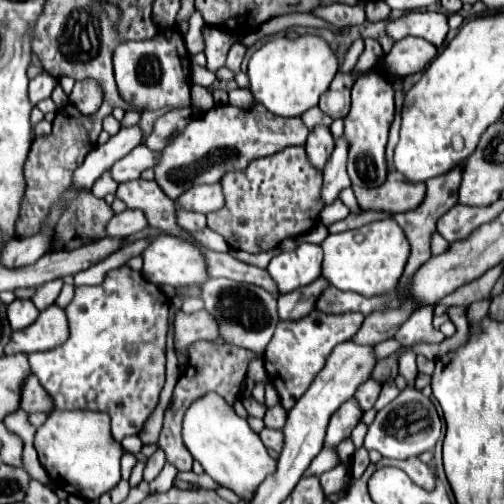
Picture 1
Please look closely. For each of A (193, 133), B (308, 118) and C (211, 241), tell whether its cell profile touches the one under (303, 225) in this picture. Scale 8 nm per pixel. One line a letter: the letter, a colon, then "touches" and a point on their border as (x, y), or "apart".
A: touches (260, 158)
B: apart
C: touches (221, 236)

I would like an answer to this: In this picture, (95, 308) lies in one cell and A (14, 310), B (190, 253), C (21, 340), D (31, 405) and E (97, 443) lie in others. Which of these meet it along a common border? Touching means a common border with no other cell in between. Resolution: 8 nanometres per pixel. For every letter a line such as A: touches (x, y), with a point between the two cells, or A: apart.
A: apart
B: touches (149, 281)
C: touches (62, 342)
D: touches (43, 389)
E: touches (96, 411)

